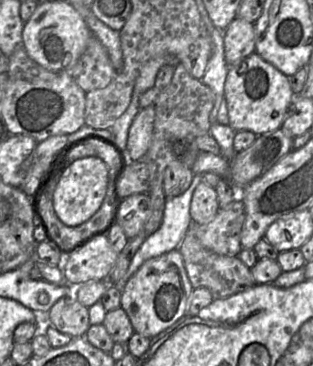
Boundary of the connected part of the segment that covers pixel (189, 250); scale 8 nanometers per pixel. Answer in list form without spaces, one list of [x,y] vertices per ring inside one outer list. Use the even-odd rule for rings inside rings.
[[[192,224],[178,247],[193,289],[201,287],[208,289],[214,300],[229,297],[254,286],[256,283],[250,269],[238,256],[219,255],[205,248],[195,234],[195,225],[202,224]]]

